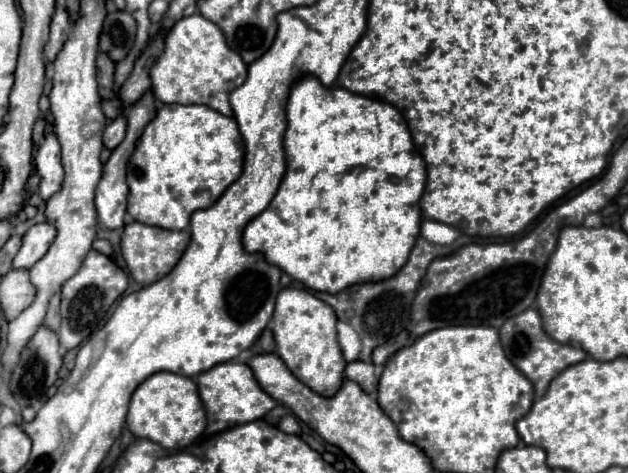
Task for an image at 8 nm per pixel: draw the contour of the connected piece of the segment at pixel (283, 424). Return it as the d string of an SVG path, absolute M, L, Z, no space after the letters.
M292 414L284 416L284 418L280 420L278 428L280 428L282 432L286 432L286 434L300 434L300 426L298 426L298 420L296 420Z

